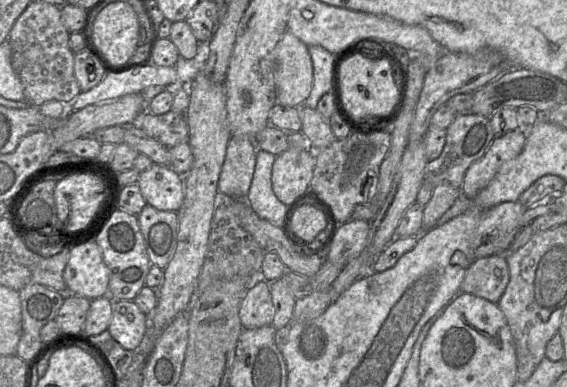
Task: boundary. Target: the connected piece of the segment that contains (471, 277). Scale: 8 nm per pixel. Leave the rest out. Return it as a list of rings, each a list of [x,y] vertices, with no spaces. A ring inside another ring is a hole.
[[[505,254],[479,259],[467,269],[461,292],[473,294],[493,303],[498,303],[509,282],[509,268]]]

